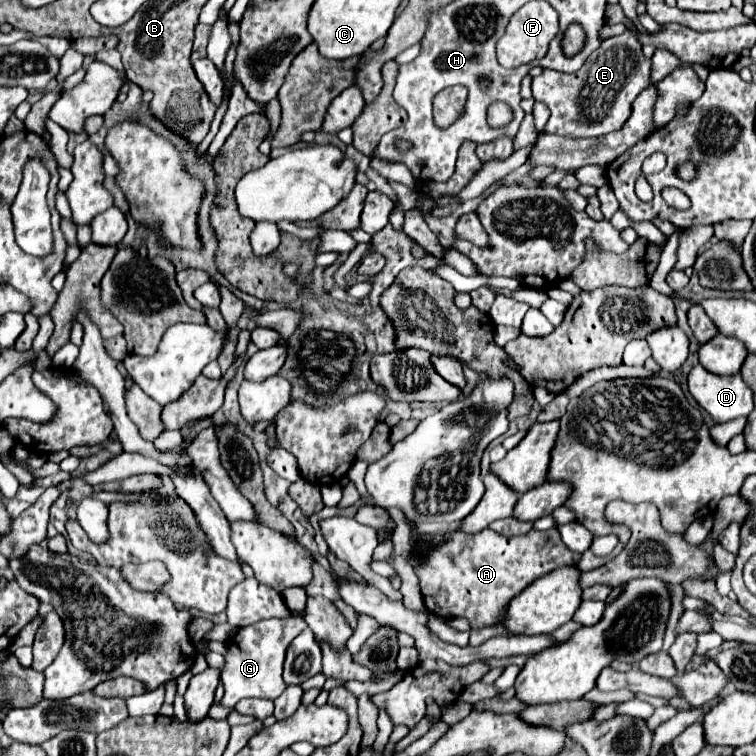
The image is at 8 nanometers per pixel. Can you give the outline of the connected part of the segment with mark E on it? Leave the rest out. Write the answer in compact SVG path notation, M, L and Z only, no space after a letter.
M625 31L623 35L605 39L601 49L597 49L577 73L567 75L545 69L541 77L533 78L533 99L545 103L551 109L545 133L563 137L601 137L621 129L631 115L635 97L653 85L651 59L643 55L641 47L643 45L637 41L637 35Z

